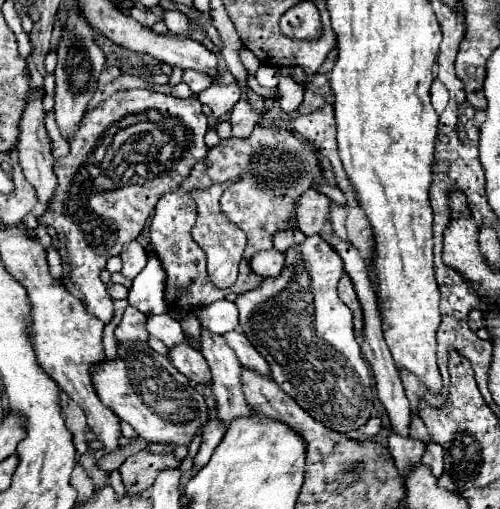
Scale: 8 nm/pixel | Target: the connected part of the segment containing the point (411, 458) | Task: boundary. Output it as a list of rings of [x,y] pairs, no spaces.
[[[389,432],[389,454],[395,460],[395,466],[399,468],[401,476],[405,472],[409,472],[409,468],[413,468],[413,464],[417,464],[421,460],[421,452],[425,450],[425,442],[423,440],[415,440],[411,436],[401,436],[397,432]]]

